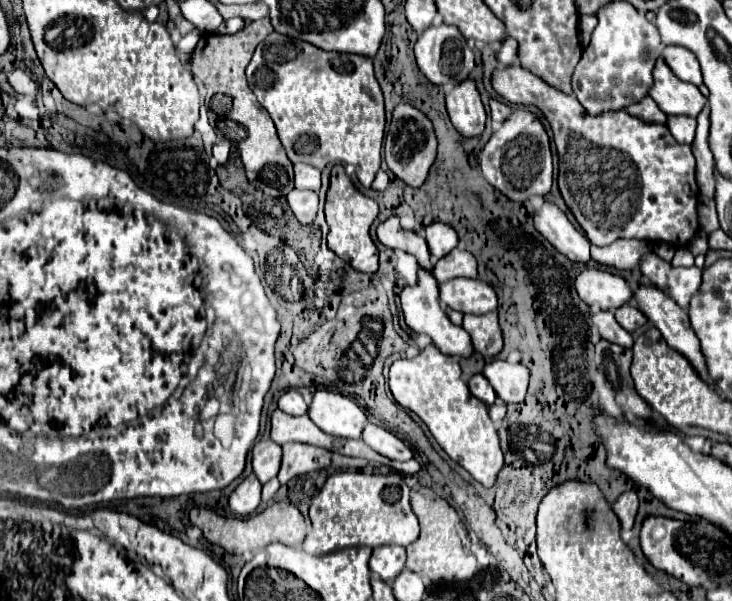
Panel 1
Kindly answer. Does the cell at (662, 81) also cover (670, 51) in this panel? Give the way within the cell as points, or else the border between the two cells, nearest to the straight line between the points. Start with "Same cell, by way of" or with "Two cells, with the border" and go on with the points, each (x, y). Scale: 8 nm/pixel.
Two cells, with the border (662, 57), (677, 78), (695, 84), (698, 87)

